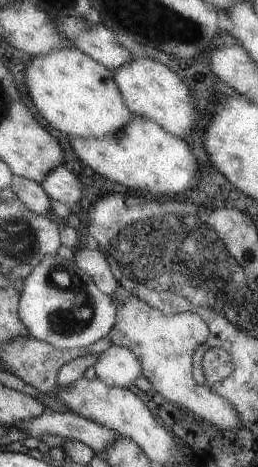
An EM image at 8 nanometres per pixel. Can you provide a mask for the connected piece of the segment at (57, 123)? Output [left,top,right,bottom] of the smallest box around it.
[23,45,132,139]

